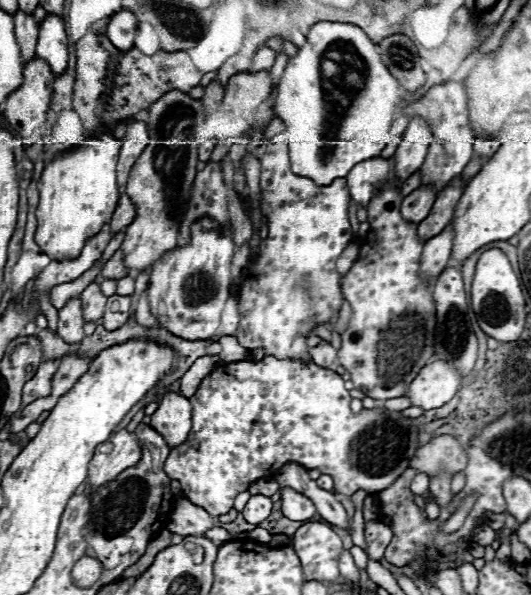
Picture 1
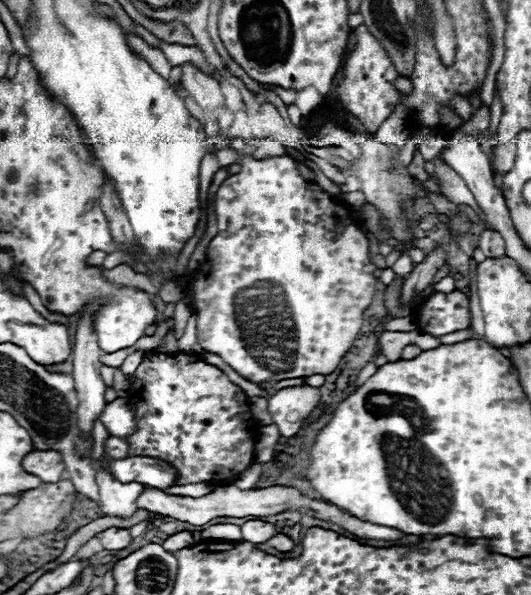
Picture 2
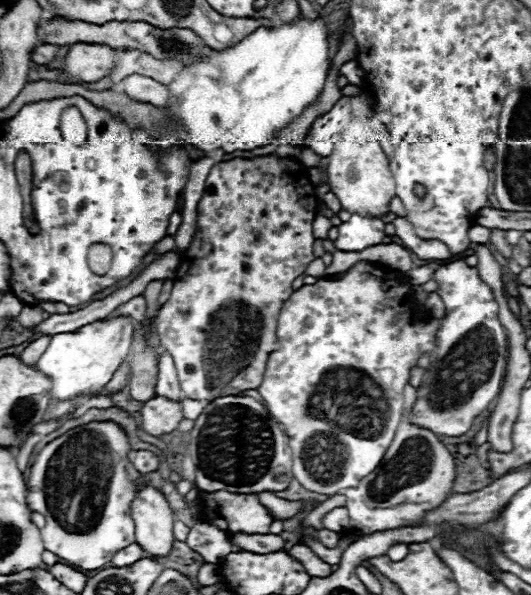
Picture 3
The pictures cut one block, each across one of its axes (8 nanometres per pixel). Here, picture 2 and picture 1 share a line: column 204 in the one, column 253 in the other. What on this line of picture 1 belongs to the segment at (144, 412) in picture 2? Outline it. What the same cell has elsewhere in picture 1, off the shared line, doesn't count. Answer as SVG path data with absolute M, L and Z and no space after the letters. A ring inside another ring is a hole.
M262 358L260 362L230 362L220 364L210 372L192 402L192 430L180 446L176 446L164 472L170 480L182 484L186 498L204 508L212 518L226 514L234 506L236 494L248 490L248 486L260 478L274 476L288 462L302 464L308 470L322 470L334 478L336 494L352 496L358 490L368 494L388 488L404 470L410 468L410 460L422 446L418 442L418 424L414 418L404 418L402 412L386 412L382 408L362 408L358 414L350 410L350 396L340 392L340 376L332 370L322 370L314 364L282 362L278 358Z

